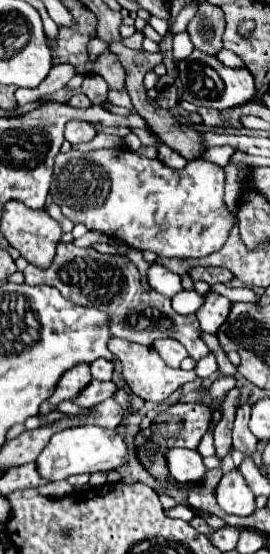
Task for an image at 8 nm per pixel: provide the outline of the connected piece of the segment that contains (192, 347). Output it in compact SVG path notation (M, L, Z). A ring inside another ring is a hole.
M57 244L57 254L53 258L53 264L49 268L37 268L35 264L29 264L23 270L25 282L31 286L47 284L55 286L69 302L83 306L83 302L89 302L87 306L93 306L101 312L109 314L109 334L115 338L125 338L137 344L151 346L155 338L175 338L181 342L189 356L195 360L209 354L209 348L199 338L199 322L195 314L181 316L171 308L171 300L157 294L155 290L141 294L139 284L139 272L133 266L133 262L125 256L109 256L99 254L93 248L77 248L73 244Z

